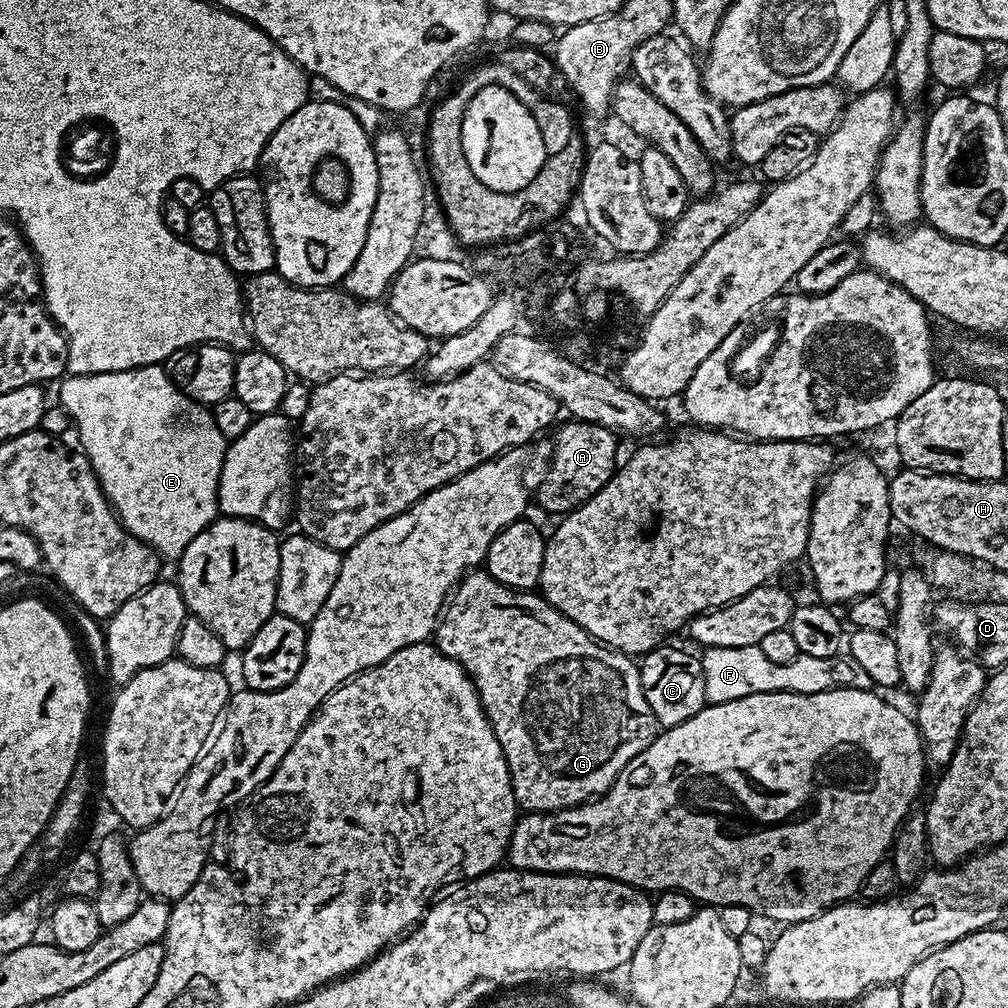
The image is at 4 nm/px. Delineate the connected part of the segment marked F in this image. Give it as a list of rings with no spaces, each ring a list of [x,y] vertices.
[[[738,646],[737,648],[707,648],[704,656],[699,657],[704,675],[704,699],[708,704],[734,702],[738,698],[746,698],[750,694],[763,692],[801,692],[814,694],[825,692],[831,688],[853,688],[869,691],[873,687],[870,674],[860,663],[854,662],[850,654],[837,654],[830,658],[810,658],[797,656],[794,662],[779,664],[770,662],[766,654],[762,654],[759,646]]]

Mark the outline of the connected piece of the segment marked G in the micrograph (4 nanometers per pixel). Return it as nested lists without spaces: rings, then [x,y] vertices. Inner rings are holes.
[[[472,570],[465,575],[445,603],[436,625],[434,643],[442,654],[446,654],[451,660],[458,662],[465,674],[471,678],[472,685],[476,687],[476,693],[480,695],[480,705],[484,707],[484,713],[488,716],[490,726],[502,746],[502,754],[508,763],[508,773],[512,779],[512,789],[516,795],[517,805],[528,812],[561,812],[563,808],[575,808],[578,804],[586,804],[595,797],[605,795],[609,786],[618,778],[621,770],[630,762],[630,758],[634,758],[639,752],[646,750],[646,746],[650,746],[650,742],[658,735],[656,715],[650,710],[650,702],[646,702],[646,694],[642,690],[640,681],[640,670],[633,657],[596,643],[594,646],[596,656],[562,656],[562,658],[554,658],[554,660],[540,664],[540,644],[558,644],[556,640],[550,640],[550,638],[562,638],[562,634],[577,632],[579,628],[574,621],[566,618],[564,613],[549,604],[543,595],[532,590],[508,588],[486,570]]]

